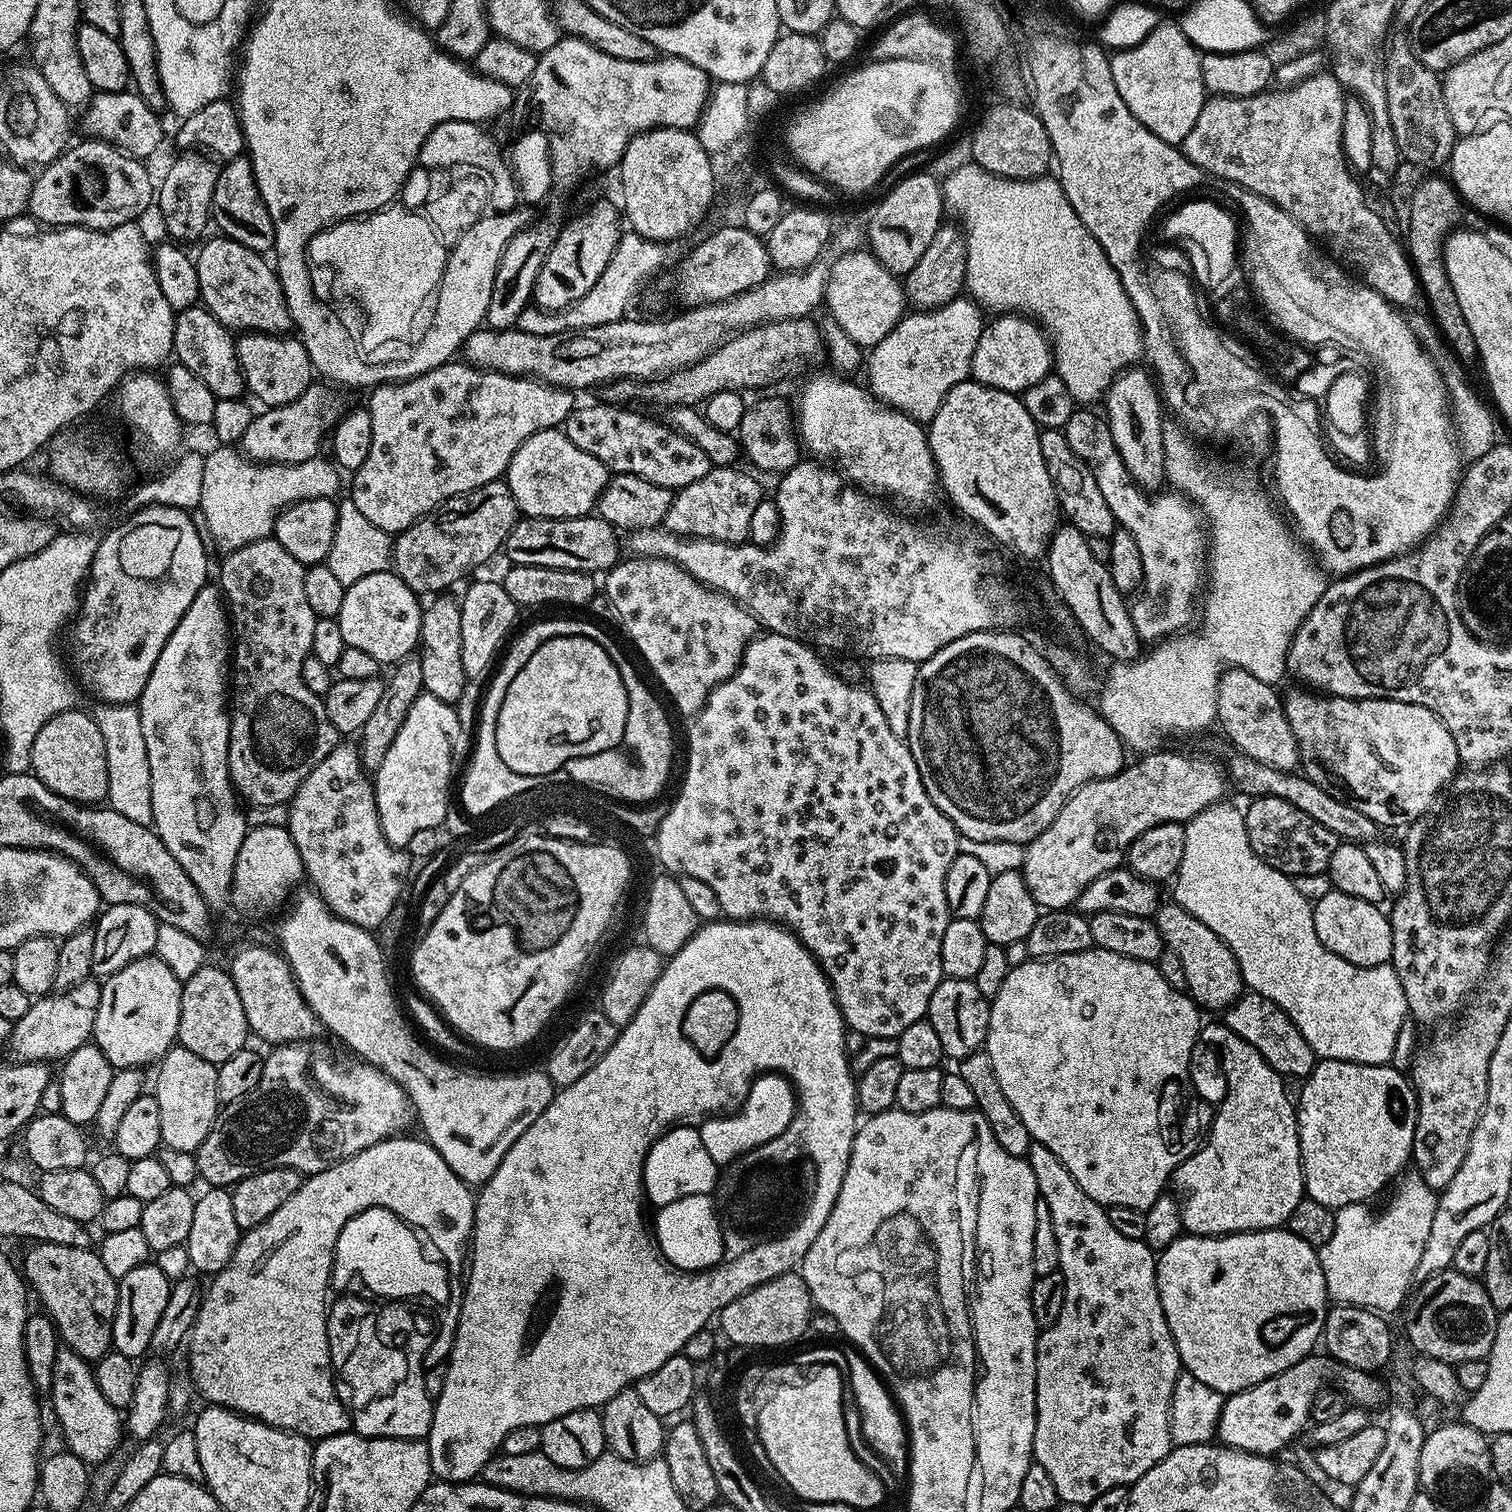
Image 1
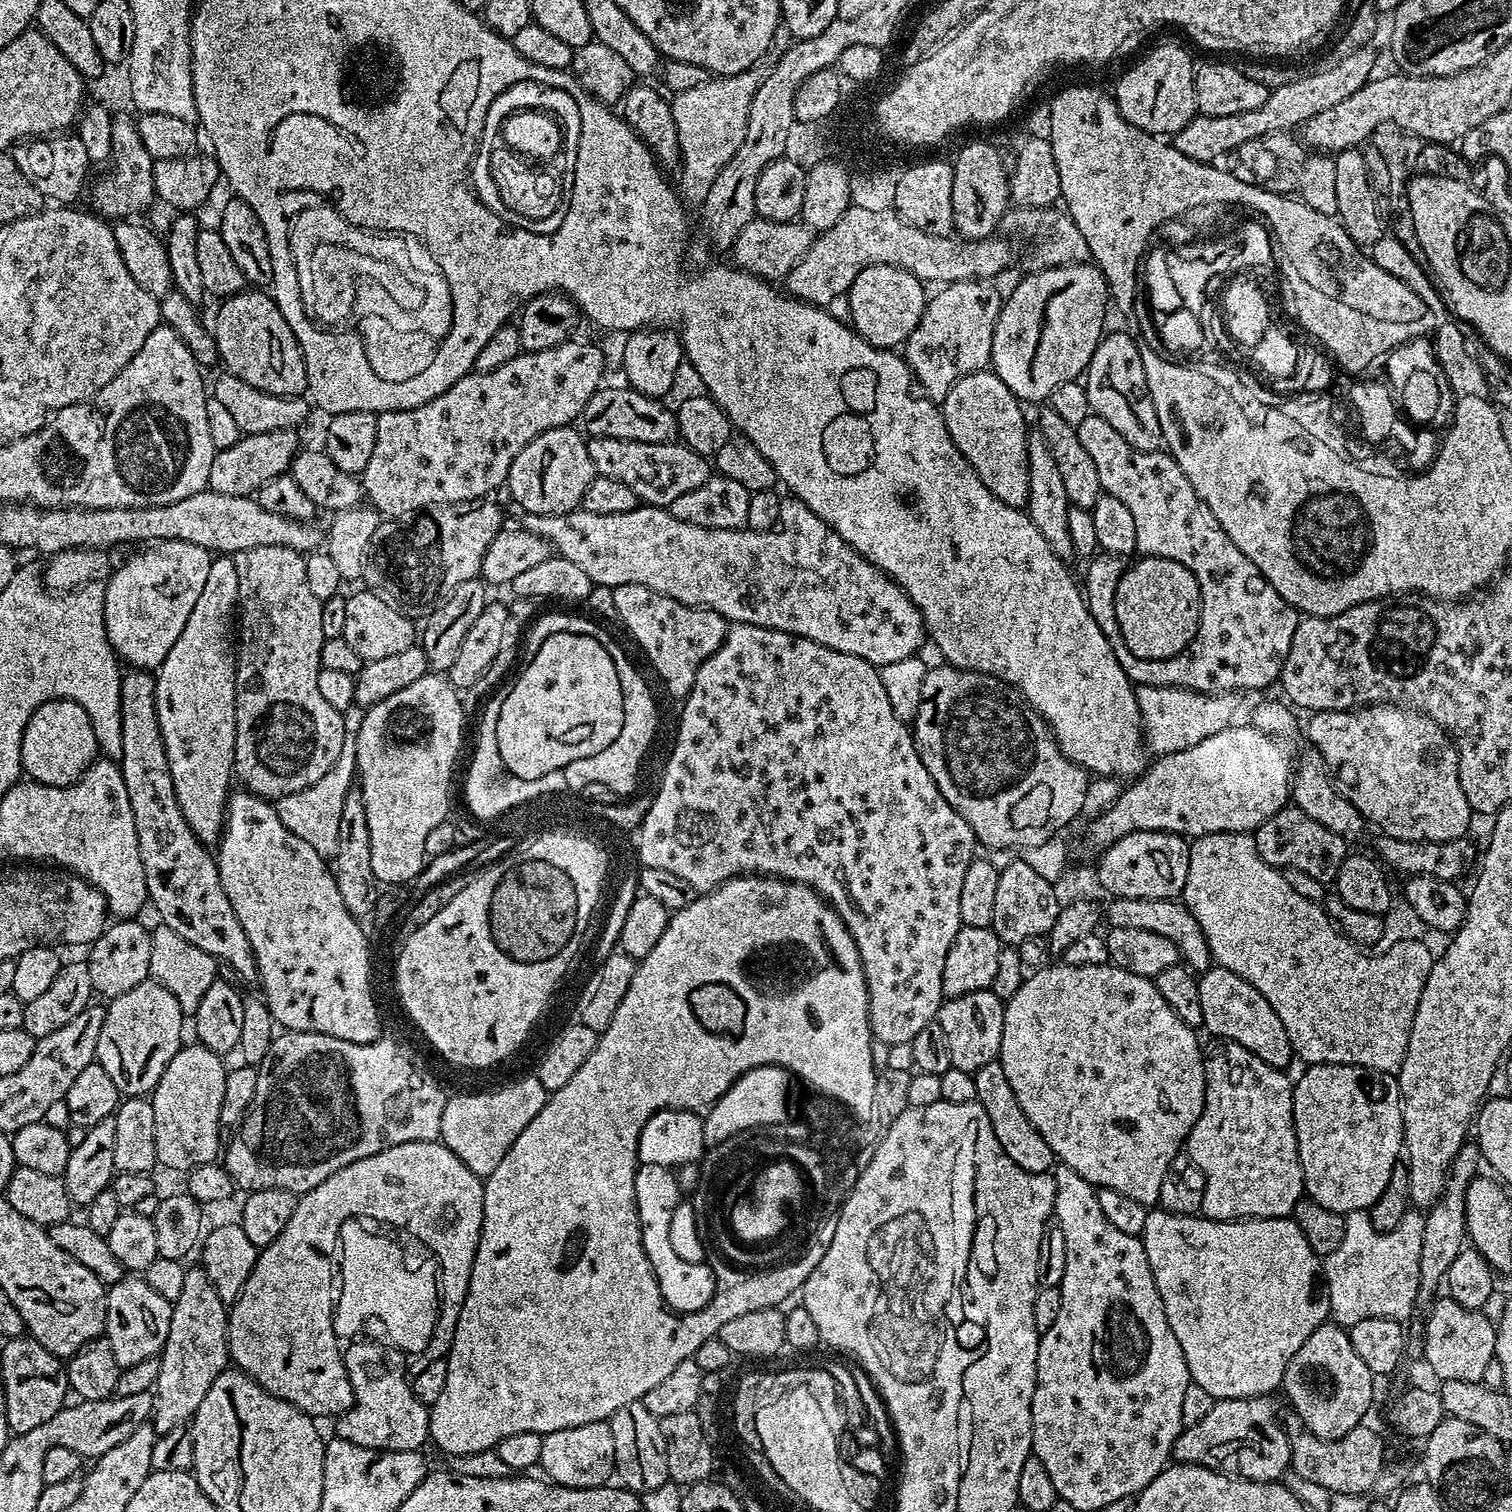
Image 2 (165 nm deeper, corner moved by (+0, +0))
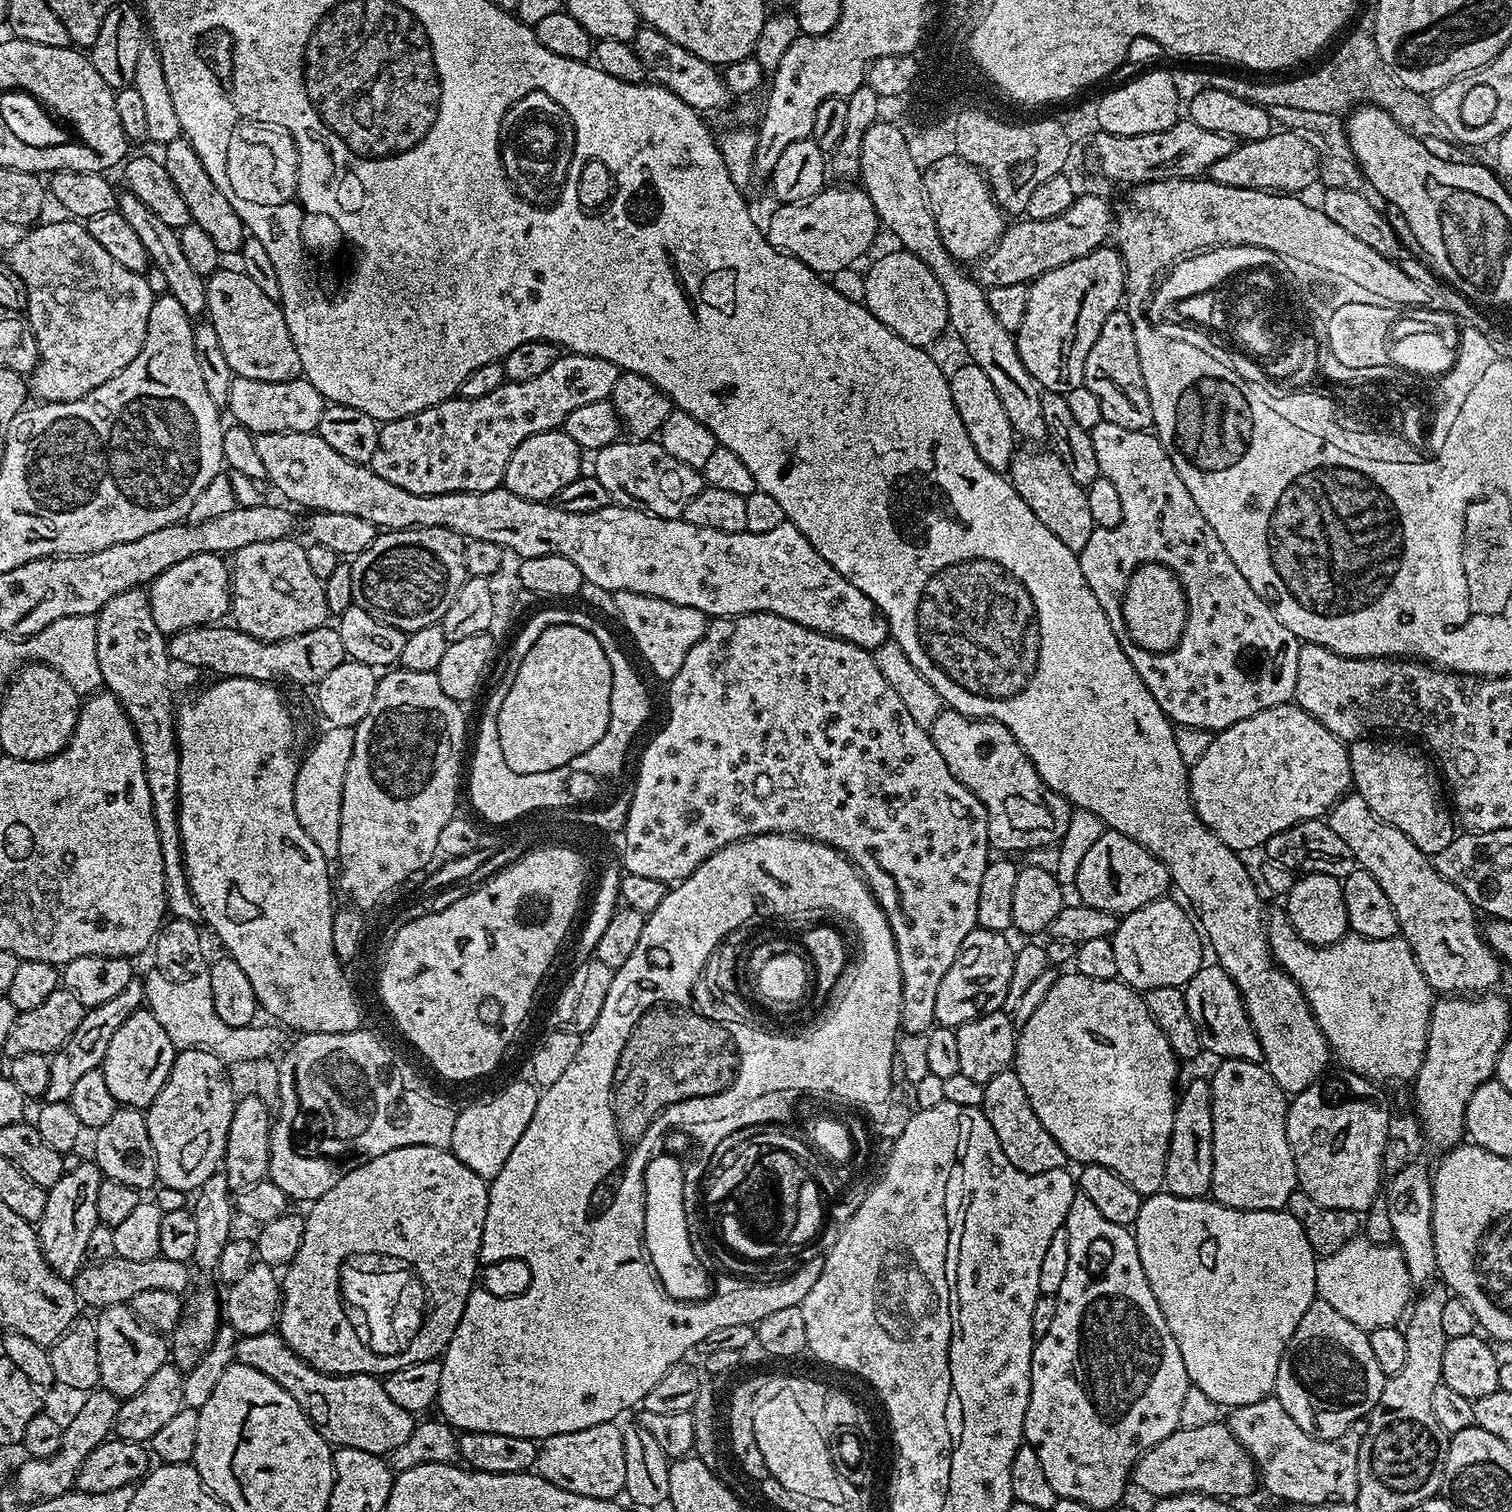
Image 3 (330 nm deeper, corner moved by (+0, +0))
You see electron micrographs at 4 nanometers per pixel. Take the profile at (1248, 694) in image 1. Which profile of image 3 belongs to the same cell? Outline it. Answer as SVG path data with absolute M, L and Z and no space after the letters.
M1355 794L1343 796L1328 813L1326 823L1330 830L1334 830L1334 834L1338 834L1338 838L1342 838L1342 842L1346 842L1346 846L1350 846L1357 865L1374 874L1374 878L1378 878L1378 886L1386 890L1386 898L1390 898L1390 906L1394 906L1394 914L1400 923L1399 935L1403 936L1410 946L1433 993L1484 994L1495 989L1492 987L1500 980L1502 961L1484 941L1481 925L1476 925L1476 909L1472 907L1466 894L1458 890L1458 886L1446 882L1442 874L1434 870L1431 859L1425 852L1418 850L1418 846L1414 846L1414 842L1410 842L1410 838L1406 838L1402 830L1379 820L1374 810L1366 806L1364 799Z

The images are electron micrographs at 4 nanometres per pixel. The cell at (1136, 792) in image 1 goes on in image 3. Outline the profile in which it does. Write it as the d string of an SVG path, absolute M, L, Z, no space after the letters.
M1294 702L1267 708L1250 718L1242 718L1238 722L1234 722L1234 726L1223 728L1220 732L1215 733L1210 742L1210 747L1206 749L1206 754L1202 754L1202 758L1197 764L1191 765L1188 773L1188 789L1192 795L1192 805L1198 814L1198 818L1219 840L1226 842L1226 846L1237 850L1245 850L1244 848L1259 849L1270 838L1274 838L1274 834L1278 834L1298 822L1327 817L1332 807L1343 796L1349 795L1351 788L1352 771L1350 770L1350 758L1348 757L1348 744L1339 740L1334 734L1330 734L1330 730L1326 730L1326 726L1322 726L1322 722L1318 722L1313 716L1306 714L1306 710L1302 710Z

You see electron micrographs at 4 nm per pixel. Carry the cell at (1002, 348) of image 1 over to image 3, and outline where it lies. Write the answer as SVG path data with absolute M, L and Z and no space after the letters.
M1112 246L1095 248L1086 254L1086 258L1074 258L1074 262L1066 262L1066 266L1058 266L1058 270L1050 270L1028 284L1026 314L1022 314L1022 326L1014 335L1022 366L1026 366L1043 391L1066 394L1083 385L1086 354L1090 354L1090 346L1098 342L1102 322L1106 322L1106 318L1110 318L1110 314L1121 307L1125 296L1124 261Z

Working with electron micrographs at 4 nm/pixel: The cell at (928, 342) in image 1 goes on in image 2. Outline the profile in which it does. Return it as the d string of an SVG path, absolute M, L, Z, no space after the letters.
M963 280L953 284L943 285L936 297L929 299L924 305L924 313L914 326L914 334L902 346L902 355L912 371L915 383L922 389L924 395L934 402L943 402L946 394L950 394L950 386L958 382L966 374L985 371L992 363L992 342L994 326L998 322L1002 296L992 289L991 283L983 280Z

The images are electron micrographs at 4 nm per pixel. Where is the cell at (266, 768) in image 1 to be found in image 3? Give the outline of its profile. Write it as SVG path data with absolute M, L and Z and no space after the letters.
M285 538L283 540L275 540L274 542L253 542L250 546L242 546L242 550L238 550L230 560L230 616L235 627L241 628L246 634L250 634L259 640L285 640L286 638L294 638L298 634L306 634L306 630L314 630L315 628L323 628L329 623L330 613L326 606L326 594L324 593L324 581L318 578L318 574L314 574L314 570L310 570L310 561L306 558L306 547L303 543L295 544L295 539Z

